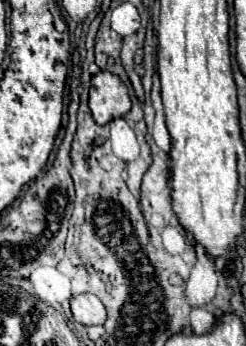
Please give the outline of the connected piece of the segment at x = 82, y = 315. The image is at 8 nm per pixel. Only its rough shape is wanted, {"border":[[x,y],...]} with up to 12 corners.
{"border":[[92,293],[72,297],[70,309],[82,325],[106,321],[104,303]]}

